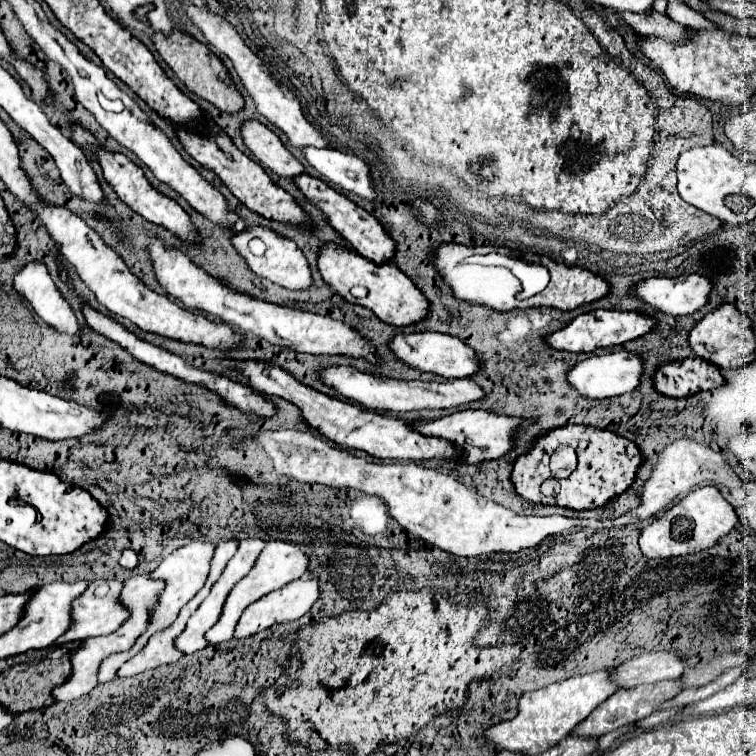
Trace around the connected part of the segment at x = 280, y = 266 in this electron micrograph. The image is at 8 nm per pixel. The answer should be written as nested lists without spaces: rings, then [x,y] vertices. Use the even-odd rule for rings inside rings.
[[[248,227],[246,231],[242,231],[242,233],[238,233],[238,235],[232,235],[232,245],[234,245],[236,251],[246,259],[248,267],[250,267],[256,275],[266,277],[268,281],[272,281],[272,283],[276,283],[276,285],[280,285],[280,287],[292,289],[292,291],[306,291],[306,289],[310,289],[310,285],[312,285],[312,273],[310,273],[310,267],[308,267],[308,261],[306,261],[304,253],[296,247],[294,241],[284,239],[284,237],[280,237],[280,235],[276,235],[274,231],[264,229],[264,227]],[[252,239],[260,239],[260,241],[266,245],[266,253],[264,253],[264,255],[256,257],[256,255],[250,251],[248,243],[250,243]]]

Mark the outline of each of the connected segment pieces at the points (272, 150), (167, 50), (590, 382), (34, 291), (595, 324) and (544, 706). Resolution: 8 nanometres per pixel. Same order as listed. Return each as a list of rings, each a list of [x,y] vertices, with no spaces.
[[[246,121],[242,127],[242,137],[246,147],[254,153],[258,163],[272,173],[294,179],[304,173],[302,163],[282,145],[276,133],[272,133],[268,127],[264,127],[258,121]]]
[[[174,31],[174,35],[164,37],[164,35],[152,35],[152,41],[162,55],[162,59],[168,63],[168,67],[174,71],[174,75],[198,97],[206,99],[214,107],[218,107],[224,113],[238,113],[244,109],[244,99],[240,91],[236,89],[234,81],[228,75],[228,69],[222,65],[222,61],[202,43],[198,43],[194,37],[184,35],[182,31]]]
[[[614,351],[608,355],[594,355],[568,371],[568,381],[574,385],[584,397],[590,399],[606,399],[634,391],[640,385],[640,377],[644,373],[644,363],[638,353],[630,351]]]
[[[44,263],[26,265],[14,279],[14,289],[24,295],[32,309],[56,331],[60,333],[80,333],[80,325],[66,303],[66,299],[58,293],[52,277]]]
[[[596,309],[596,311],[590,311],[590,313],[578,315],[570,325],[556,331],[546,341],[554,349],[574,351],[574,353],[592,353],[594,349],[606,349],[606,347],[614,347],[614,345],[622,345],[626,341],[638,339],[638,337],[646,335],[648,331],[652,331],[654,327],[656,327],[656,319],[652,319],[644,313],[616,311],[616,309]]]
[[[594,671],[588,675],[576,675],[554,685],[546,685],[536,691],[528,691],[520,697],[518,715],[510,721],[496,723],[484,731],[484,739],[494,749],[508,749],[524,755],[538,755],[546,749],[558,745],[568,733],[570,727],[576,727],[598,703],[606,701],[614,695],[614,687],[610,687],[610,671]]]

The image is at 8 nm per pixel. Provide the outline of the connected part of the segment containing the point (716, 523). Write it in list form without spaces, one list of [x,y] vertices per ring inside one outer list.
[[[708,485],[690,491],[680,503],[668,509],[660,519],[654,519],[648,527],[642,529],[640,549],[648,559],[668,559],[668,557],[686,557],[704,549],[714,547],[722,537],[726,537],[738,523],[736,509],[722,497],[722,493]]]

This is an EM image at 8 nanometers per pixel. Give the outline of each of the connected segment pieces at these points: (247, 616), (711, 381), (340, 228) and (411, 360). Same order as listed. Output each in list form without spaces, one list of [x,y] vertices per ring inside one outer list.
[[[296,579],[296,581],[290,581],[286,583],[282,589],[276,589],[272,593],[268,593],[266,597],[250,603],[238,623],[236,623],[236,629],[234,629],[234,637],[236,639],[244,639],[244,637],[250,637],[254,633],[260,633],[264,631],[266,627],[272,627],[276,623],[284,623],[284,621],[294,621],[294,619],[300,619],[304,613],[310,611],[310,607],[314,605],[314,601],[318,599],[318,579]]]
[[[698,357],[668,363],[656,373],[654,381],[656,391],[668,397],[690,397],[700,391],[710,391],[724,385],[720,369]]]
[[[302,175],[298,179],[294,179],[294,183],[298,185],[298,189],[316,205],[324,211],[324,215],[330,219],[332,227],[346,239],[352,243],[352,247],[364,255],[366,259],[370,259],[372,263],[386,263],[386,261],[392,261],[392,257],[396,255],[396,243],[392,241],[392,237],[386,233],[386,229],[382,227],[382,223],[372,215],[368,213],[366,209],[358,207],[356,203],[352,203],[348,197],[344,197],[342,193],[334,191],[330,185],[326,185],[324,181],[316,179],[316,177],[310,177],[310,175]]]
[[[434,331],[398,335],[390,343],[390,347],[396,353],[396,357],[400,361],[404,361],[406,365],[416,367],[420,371],[430,371],[430,373],[442,375],[446,379],[466,379],[480,371],[480,359],[476,357],[476,353],[470,347],[466,347],[466,343],[462,343],[458,337],[452,337],[452,335],[442,335],[442,333],[434,333]]]

